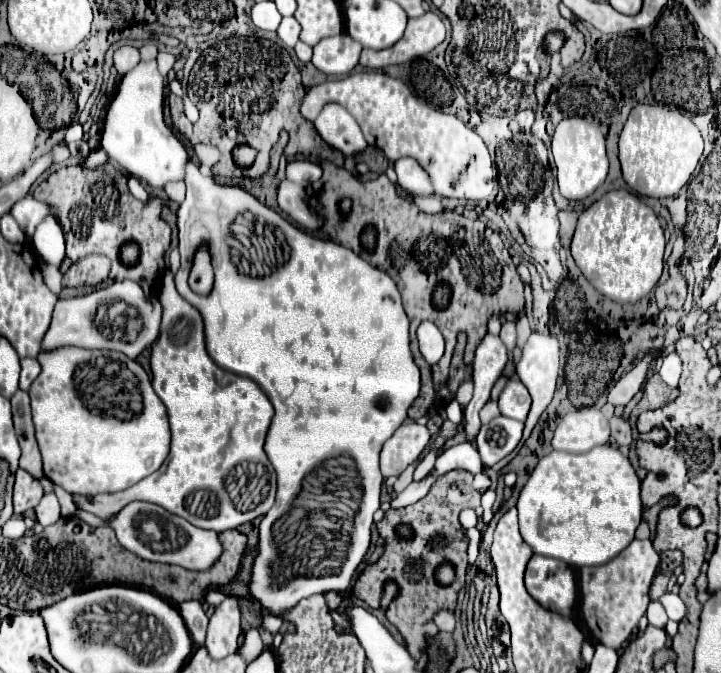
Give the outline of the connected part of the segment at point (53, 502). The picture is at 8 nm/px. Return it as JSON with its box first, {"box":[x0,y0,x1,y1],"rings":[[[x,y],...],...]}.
{"box":[34,495,60,527],"rings":[[[44,495],[34,511],[36,511],[36,521],[42,527],[48,527],[60,519],[60,503],[56,495]]]}

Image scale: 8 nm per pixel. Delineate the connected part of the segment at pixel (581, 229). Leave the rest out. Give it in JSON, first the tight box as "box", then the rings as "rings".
{"box":[572,189,664,303],"rings":[[[612,189],[580,215],[572,257],[604,297],[616,303],[636,303],[652,291],[664,271],[664,245],[664,229],[654,211],[632,193]]]}

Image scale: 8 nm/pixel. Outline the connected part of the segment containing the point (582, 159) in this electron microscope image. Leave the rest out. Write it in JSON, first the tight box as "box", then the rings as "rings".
{"box":[552,115,608,199],"rings":[[[579,115],[562,119],[552,137],[552,155],[558,169],[558,185],[560,193],[566,199],[582,199],[590,195],[600,183],[604,183],[608,175],[608,157],[604,147],[602,131],[587,117]]]}

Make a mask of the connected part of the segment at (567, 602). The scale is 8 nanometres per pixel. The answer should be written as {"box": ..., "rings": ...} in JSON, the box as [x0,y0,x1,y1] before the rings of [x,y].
{"box":[524,555,576,615],"rings":[[[534,555],[524,577],[528,593],[548,611],[570,615],[576,601],[576,581],[568,563]]]}

